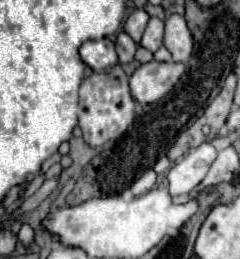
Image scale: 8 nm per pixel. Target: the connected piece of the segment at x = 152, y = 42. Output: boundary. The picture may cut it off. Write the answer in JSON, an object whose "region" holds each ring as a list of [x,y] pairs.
{"region":[[[150,18],[148,20],[148,26],[146,26],[146,32],[142,36],[142,46],[148,48],[150,52],[156,52],[160,46],[162,46],[162,34],[164,34],[164,22],[160,18]]]}

